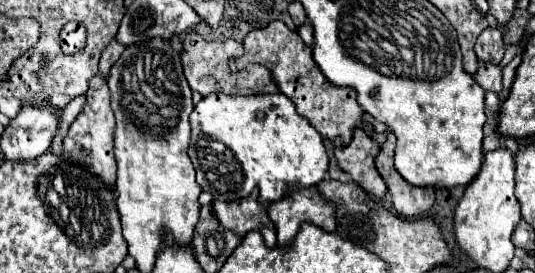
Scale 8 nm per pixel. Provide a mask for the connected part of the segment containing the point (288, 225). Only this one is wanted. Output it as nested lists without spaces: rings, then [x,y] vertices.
[[[304,188],[288,194],[280,202],[268,206],[268,218],[278,232],[278,246],[290,246],[300,232],[300,226],[310,222],[326,232],[336,230],[334,208],[328,204],[316,188]]]

